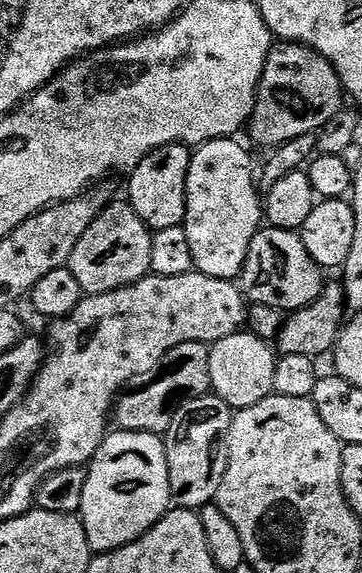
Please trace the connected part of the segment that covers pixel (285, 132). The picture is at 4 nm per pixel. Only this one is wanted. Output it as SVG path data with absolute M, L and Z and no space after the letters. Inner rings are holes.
M295 41L272 44L271 54L267 56L259 80L259 90L255 96L255 113L249 122L251 141L267 149L266 151L274 151L278 145L297 139L297 135L318 134L319 129L325 127L325 123L329 123L329 119L333 119L333 115L337 115L344 105L345 94L341 79L334 67L316 49L311 49L308 45L299 45Z

